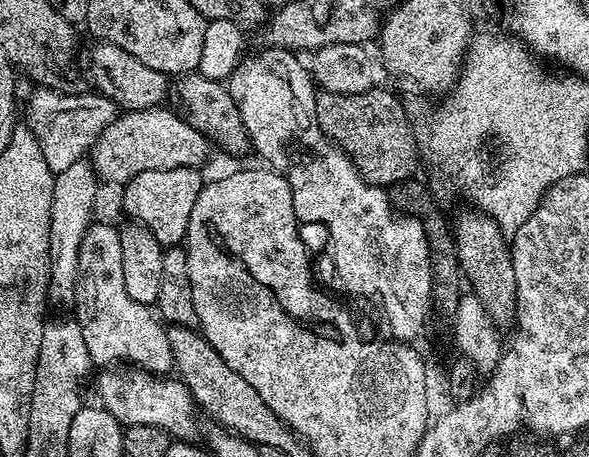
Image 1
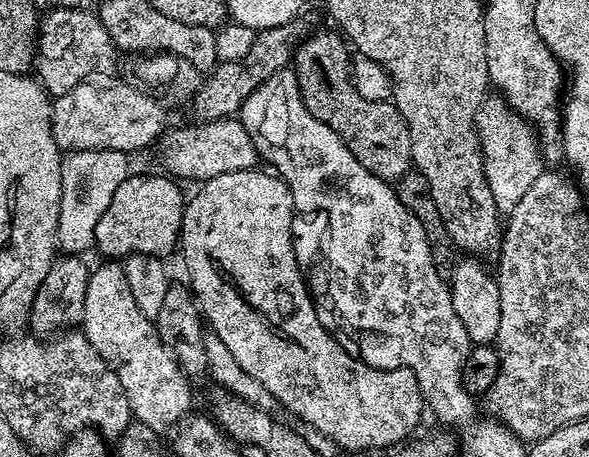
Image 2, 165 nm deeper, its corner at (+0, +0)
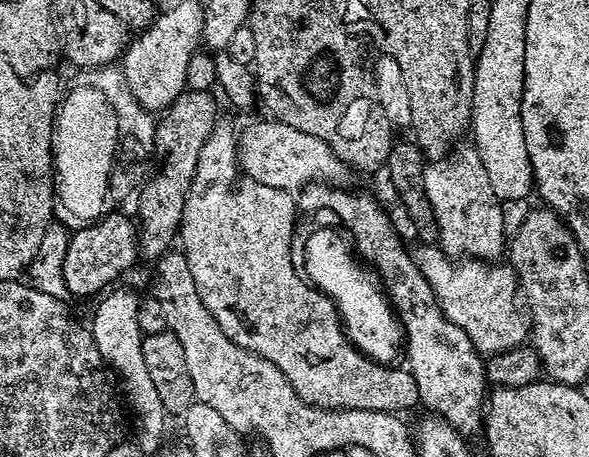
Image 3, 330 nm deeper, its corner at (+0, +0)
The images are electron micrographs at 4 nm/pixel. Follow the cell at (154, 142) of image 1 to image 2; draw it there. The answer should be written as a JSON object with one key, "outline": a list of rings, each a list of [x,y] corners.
{"outline":[[[239,119],[210,120],[197,123],[195,126],[197,128],[176,128],[172,133],[169,131],[163,137],[163,171],[167,175],[179,178],[181,181],[196,180],[195,182],[203,182],[218,174],[246,172],[257,167],[258,153],[256,147],[250,138],[250,134],[246,134],[246,130],[240,125]]]}

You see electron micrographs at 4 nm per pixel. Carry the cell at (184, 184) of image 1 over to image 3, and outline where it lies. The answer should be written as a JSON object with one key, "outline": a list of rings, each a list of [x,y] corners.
{"outline":[[[108,214],[95,224],[87,224],[85,228],[77,228],[71,233],[72,241],[66,250],[64,277],[73,297],[103,293],[112,284],[111,280],[118,279],[138,260],[138,228],[124,216],[127,215]]]}

